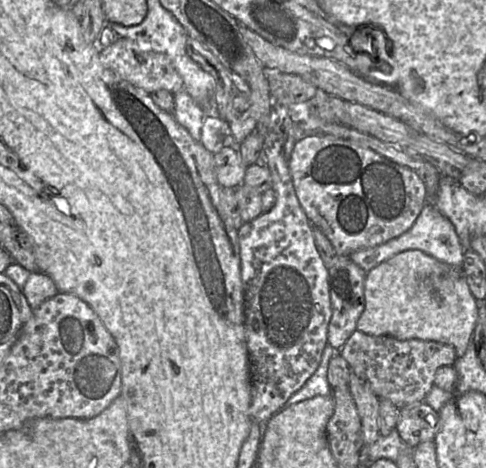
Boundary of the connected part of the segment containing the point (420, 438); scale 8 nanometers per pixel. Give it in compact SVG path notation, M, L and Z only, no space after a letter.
M425 401L412 403L400 409L396 430L402 441L412 449L422 442L434 441L439 429L439 413Z

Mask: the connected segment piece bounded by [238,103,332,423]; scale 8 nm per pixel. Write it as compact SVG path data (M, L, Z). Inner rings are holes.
M272 103L264 154L271 173L275 204L268 212L243 223L238 231L241 279L244 290L244 326L250 363L251 402L249 415L256 422L268 421L316 371L327 342L332 317L329 273L315 244L313 227L301 207L291 178L284 145L293 123L299 121L294 109Z

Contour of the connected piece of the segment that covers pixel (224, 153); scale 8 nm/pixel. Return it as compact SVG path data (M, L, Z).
M224 146L214 155L215 174L221 187L237 188L243 184L247 166L243 163L239 148Z

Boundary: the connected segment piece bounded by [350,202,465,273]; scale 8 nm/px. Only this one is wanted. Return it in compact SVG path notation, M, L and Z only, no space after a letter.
M427 202L424 205L412 227L402 235L381 245L356 251L350 257L368 273L380 263L406 250L421 250L435 259L450 265L452 268L462 269L465 249L461 245L451 221L431 202Z

